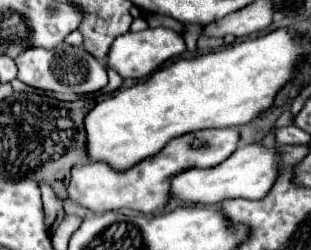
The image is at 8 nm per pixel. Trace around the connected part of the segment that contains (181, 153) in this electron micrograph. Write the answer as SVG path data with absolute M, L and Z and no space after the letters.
M204 129L196 133L186 133L168 141L168 145L160 149L160 153L136 163L132 169L126 169L126 171L116 171L112 169L112 165L104 161L86 163L82 167L76 165L76 169L72 169L68 197L96 213L114 211L114 209L158 213L170 203L170 199L162 199L162 195L168 195L172 187L172 179L178 173L194 167L196 169L216 167L236 151L238 143L240 143L240 135L236 129Z

